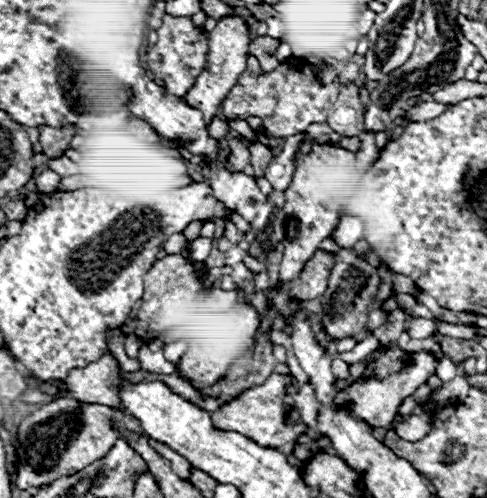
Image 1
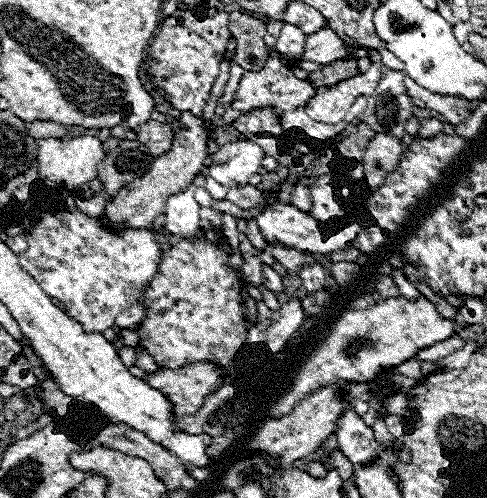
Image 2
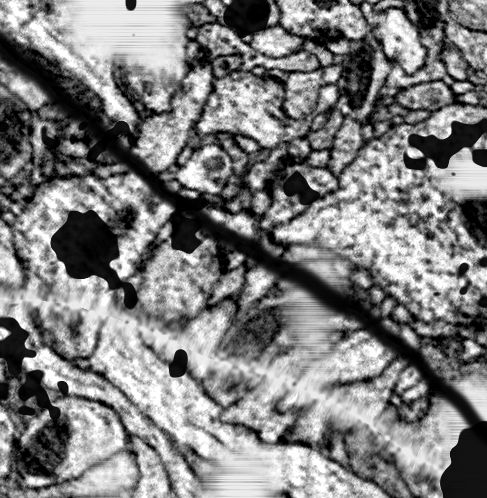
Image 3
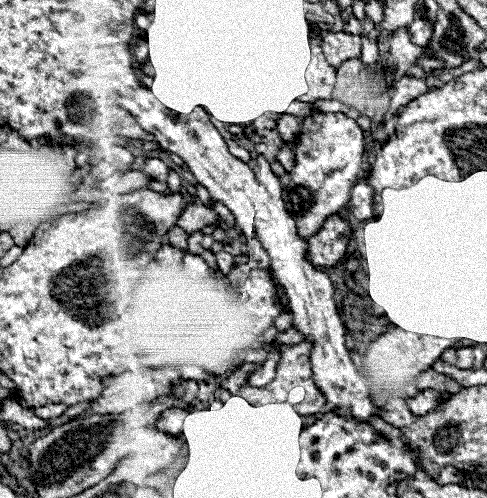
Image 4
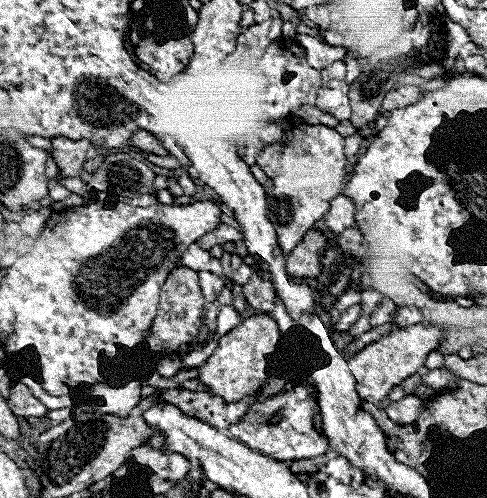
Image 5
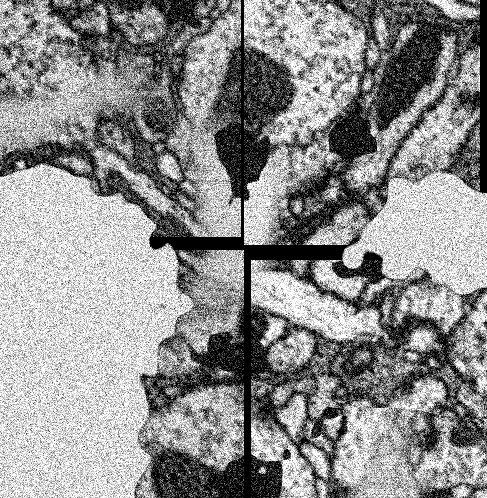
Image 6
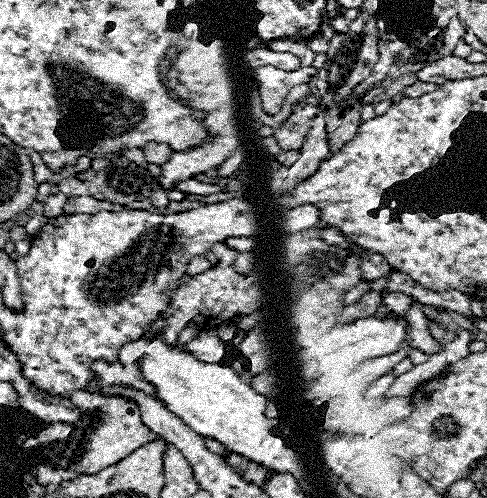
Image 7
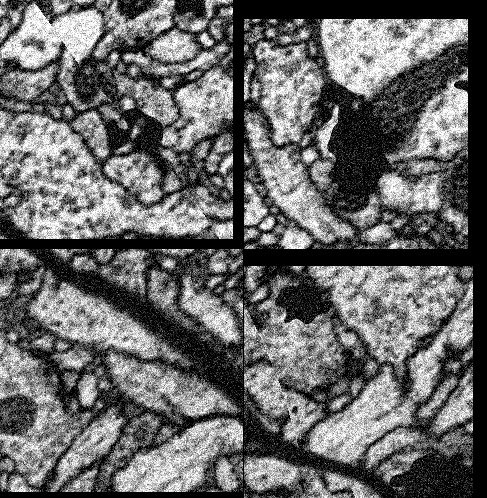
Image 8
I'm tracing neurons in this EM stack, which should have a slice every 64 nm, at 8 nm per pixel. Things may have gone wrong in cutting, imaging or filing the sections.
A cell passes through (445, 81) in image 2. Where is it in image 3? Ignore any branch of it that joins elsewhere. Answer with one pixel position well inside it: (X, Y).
(401, 41)

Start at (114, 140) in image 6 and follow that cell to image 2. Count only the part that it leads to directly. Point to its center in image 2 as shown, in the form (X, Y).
(157, 137)

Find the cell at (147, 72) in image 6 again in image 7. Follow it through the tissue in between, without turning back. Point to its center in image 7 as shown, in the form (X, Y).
(55, 161)

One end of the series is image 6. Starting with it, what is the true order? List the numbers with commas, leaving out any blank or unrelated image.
6, 4, 5, 1, 7, 3, 8, 2

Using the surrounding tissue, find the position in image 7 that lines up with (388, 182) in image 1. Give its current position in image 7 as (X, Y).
(365, 164)

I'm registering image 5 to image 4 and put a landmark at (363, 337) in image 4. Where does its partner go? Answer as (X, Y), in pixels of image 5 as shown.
(348, 345)

